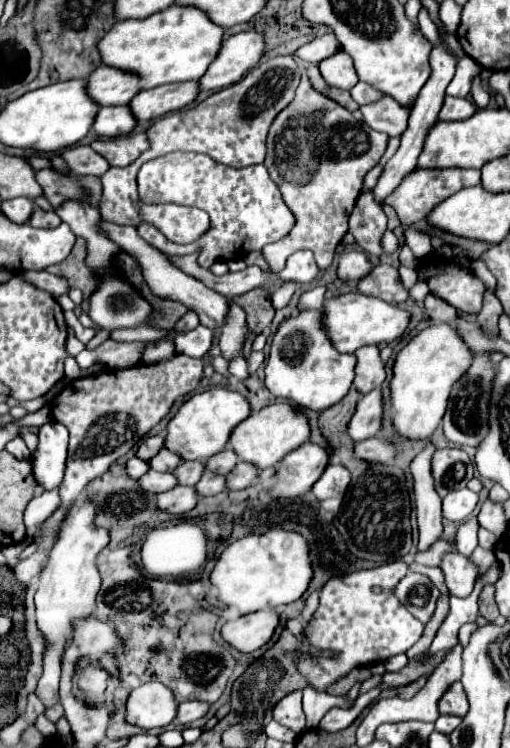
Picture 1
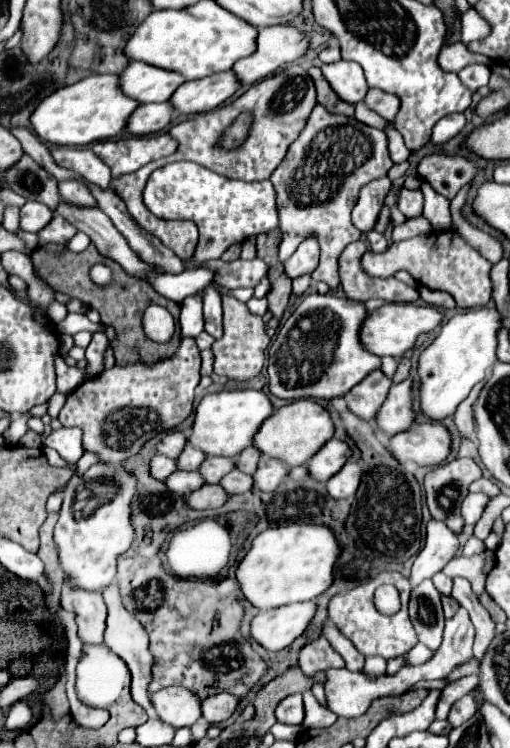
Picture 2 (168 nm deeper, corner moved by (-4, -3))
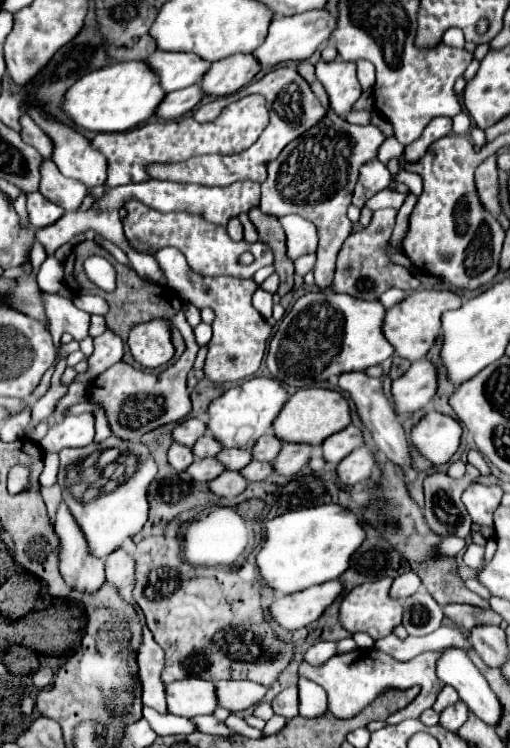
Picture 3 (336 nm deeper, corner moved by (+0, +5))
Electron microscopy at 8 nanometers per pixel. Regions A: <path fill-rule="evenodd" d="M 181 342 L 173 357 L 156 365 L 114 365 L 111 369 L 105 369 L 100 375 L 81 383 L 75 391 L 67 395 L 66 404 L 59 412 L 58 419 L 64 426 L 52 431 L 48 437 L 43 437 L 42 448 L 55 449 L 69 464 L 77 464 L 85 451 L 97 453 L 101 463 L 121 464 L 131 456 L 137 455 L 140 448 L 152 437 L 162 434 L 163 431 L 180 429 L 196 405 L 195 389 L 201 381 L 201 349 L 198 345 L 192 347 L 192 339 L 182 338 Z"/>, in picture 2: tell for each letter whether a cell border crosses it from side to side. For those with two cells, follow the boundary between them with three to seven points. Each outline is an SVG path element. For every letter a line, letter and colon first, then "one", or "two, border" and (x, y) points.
A: two, border (63, 427), (77, 426), (82, 431), (82, 447), (85, 450)

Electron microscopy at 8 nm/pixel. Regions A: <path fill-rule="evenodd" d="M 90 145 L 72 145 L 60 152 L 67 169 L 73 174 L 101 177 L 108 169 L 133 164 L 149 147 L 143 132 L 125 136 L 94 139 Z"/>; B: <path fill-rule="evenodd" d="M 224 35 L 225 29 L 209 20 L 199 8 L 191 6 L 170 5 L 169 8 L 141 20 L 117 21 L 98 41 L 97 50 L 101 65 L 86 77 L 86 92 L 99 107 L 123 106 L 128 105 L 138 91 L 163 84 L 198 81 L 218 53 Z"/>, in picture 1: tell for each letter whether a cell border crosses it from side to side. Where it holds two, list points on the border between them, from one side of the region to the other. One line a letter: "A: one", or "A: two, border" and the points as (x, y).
A: two, border (88, 145), (100, 155), (111, 167)
B: two, border (101, 65), (116, 67), (119, 70), (134, 75), (138, 79), (138, 86), (141, 89)

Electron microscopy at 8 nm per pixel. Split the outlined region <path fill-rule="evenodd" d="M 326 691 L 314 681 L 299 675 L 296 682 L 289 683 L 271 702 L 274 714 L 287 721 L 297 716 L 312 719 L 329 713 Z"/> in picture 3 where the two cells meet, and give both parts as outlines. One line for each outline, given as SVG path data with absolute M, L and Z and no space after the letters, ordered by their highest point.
M303 675L295 683L299 687L299 716L312 719L329 713L327 693L322 687Z
M289 683L274 697L271 707L274 714L282 716L287 721L299 716L299 687L297 684Z

